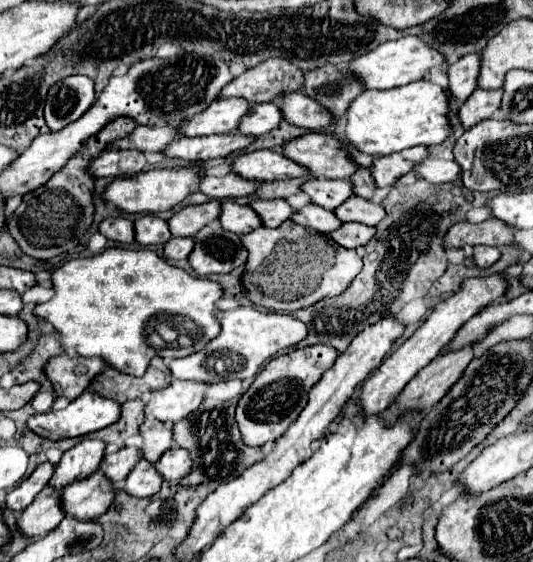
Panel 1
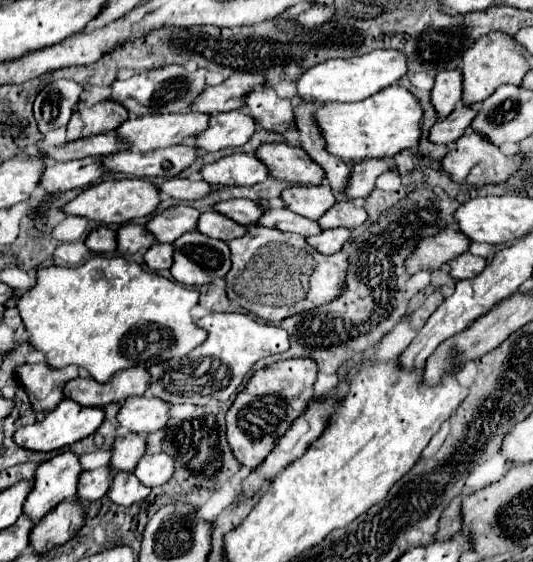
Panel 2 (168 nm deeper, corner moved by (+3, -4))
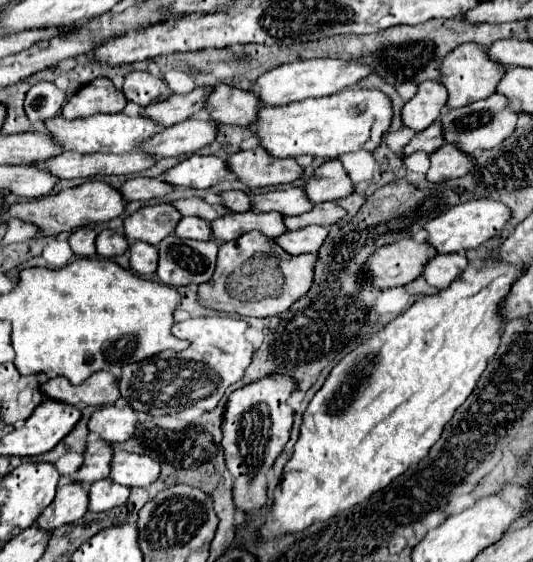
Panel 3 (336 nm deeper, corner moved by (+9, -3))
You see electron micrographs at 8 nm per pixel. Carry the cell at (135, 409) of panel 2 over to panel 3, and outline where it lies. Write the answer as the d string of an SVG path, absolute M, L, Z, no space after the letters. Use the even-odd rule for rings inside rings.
M107 405L107 407L97 409L91 415L87 427L89 427L89 433L97 433L103 441L113 445L113 443L121 443L133 437L135 425L137 425L135 411L129 405L121 409Z

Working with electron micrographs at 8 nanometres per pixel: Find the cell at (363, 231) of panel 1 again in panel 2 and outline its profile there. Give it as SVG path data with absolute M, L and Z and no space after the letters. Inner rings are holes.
M333 228L333 230L323 230L321 234L307 238L307 242L313 248L317 248L319 252L335 254L335 252L339 252L343 248L343 244L349 238L351 238L351 230L347 230L347 228Z

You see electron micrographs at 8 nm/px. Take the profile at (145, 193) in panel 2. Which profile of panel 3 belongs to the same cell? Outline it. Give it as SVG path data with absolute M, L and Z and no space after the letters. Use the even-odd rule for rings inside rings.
M85 181L79 187L63 189L55 195L45 195L35 201L15 203L7 211L1 213L1 221L5 221L5 223L11 219L27 221L27 223L33 223L45 237L53 237L63 231L73 231L81 225L111 221L113 217L119 217L123 213L123 209L125 209L125 201L121 199L121 193L115 187L111 187L103 181Z

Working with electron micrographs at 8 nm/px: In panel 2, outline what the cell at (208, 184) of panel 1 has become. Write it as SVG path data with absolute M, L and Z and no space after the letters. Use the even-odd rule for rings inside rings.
M173 178L173 180L161 182L159 190L173 196L173 198L179 198L179 200L199 200L199 198L205 198L207 194L211 194L211 192L217 192L219 186L211 186L205 180Z

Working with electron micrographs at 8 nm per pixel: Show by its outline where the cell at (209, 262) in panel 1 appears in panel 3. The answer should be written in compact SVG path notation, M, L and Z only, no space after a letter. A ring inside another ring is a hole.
M167 235L159 245L157 275L165 285L181 287L189 283L207 283L215 271L219 245L213 241L189 241Z

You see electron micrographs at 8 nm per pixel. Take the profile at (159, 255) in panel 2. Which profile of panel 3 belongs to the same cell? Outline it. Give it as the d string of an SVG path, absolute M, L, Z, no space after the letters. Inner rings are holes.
M141 241L131 243L129 245L129 265L139 275L155 273L155 269L157 269L157 247L141 243Z

